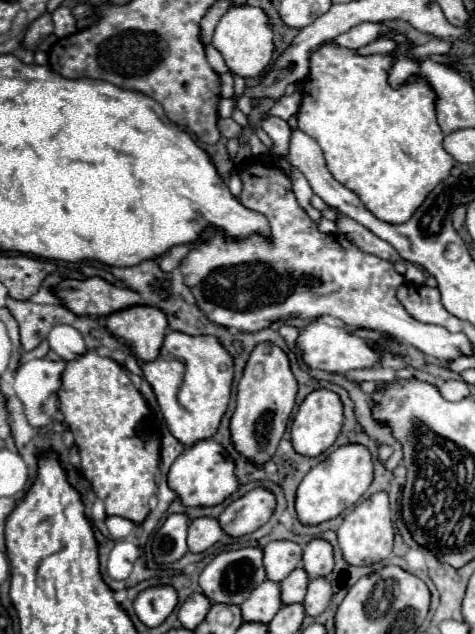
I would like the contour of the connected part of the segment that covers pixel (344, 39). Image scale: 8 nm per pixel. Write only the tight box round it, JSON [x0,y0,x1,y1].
[335,22,391,50]

